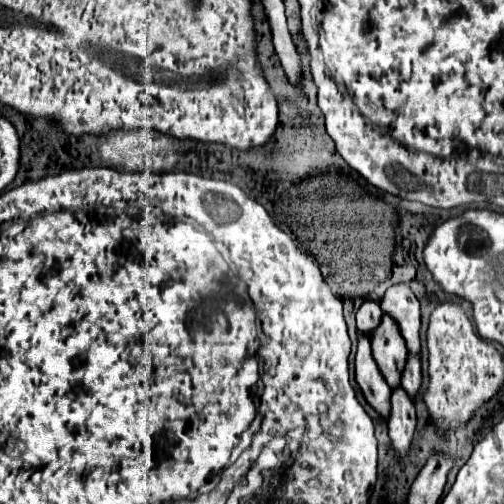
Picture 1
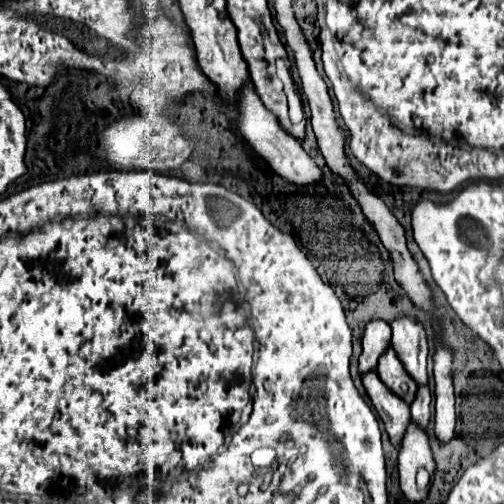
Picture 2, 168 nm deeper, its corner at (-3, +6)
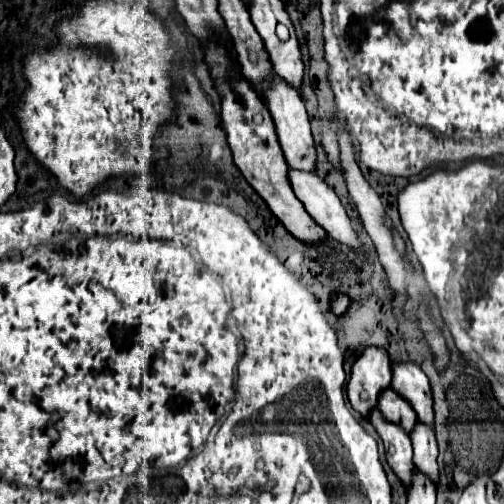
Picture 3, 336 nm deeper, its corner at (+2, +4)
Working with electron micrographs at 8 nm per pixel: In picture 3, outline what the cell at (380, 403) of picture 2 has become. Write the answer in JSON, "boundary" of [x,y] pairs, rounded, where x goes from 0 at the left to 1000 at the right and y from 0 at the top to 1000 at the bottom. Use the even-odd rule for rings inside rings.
{"boundary":[[[748,808],[736,812],[732,835],[744,843],[748,859],[760,871],[768,919],[788,938],[788,946],[808,962],[815,954],[815,931],[819,931],[819,891],[812,863],[800,855],[800,847],[768,839],[768,831],[760,831],[760,819]]]}

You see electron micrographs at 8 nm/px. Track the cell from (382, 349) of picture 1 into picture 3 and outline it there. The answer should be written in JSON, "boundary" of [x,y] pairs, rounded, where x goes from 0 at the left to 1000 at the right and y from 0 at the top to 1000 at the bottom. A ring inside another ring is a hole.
{"boundary":[[[764,768],[752,780],[752,804],[748,808],[764,823],[764,831],[796,843],[808,859],[819,851],[819,843],[827,835],[827,823],[823,823],[815,800],[808,800],[808,792],[792,788],[792,780],[780,768]]]}

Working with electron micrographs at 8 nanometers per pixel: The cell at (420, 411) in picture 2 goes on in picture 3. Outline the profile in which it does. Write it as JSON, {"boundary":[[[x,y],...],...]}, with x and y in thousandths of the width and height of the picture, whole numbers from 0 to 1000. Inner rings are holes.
{"boundary":[[[827,835],[819,855],[815,855],[815,875],[819,875],[819,915],[823,923],[851,942],[863,958],[867,958],[867,875],[863,875],[863,859],[851,843]]]}

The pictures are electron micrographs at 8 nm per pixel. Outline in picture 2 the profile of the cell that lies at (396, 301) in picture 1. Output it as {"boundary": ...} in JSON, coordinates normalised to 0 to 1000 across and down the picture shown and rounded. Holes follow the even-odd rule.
{"boundary":[[[810,629],[786,633],[778,641],[778,688],[810,736],[810,744],[829,760],[849,760],[849,736],[845,736],[845,712],[849,712],[849,681],[845,681],[845,657],[837,641],[821,641]]]}

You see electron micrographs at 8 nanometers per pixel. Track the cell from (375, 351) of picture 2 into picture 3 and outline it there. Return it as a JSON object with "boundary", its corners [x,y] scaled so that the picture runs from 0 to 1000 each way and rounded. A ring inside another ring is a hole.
{"boundary":[[[724,688],[696,732],[688,784],[696,804],[728,823],[748,804],[748,784],[776,760],[776,712],[760,688]]]}

